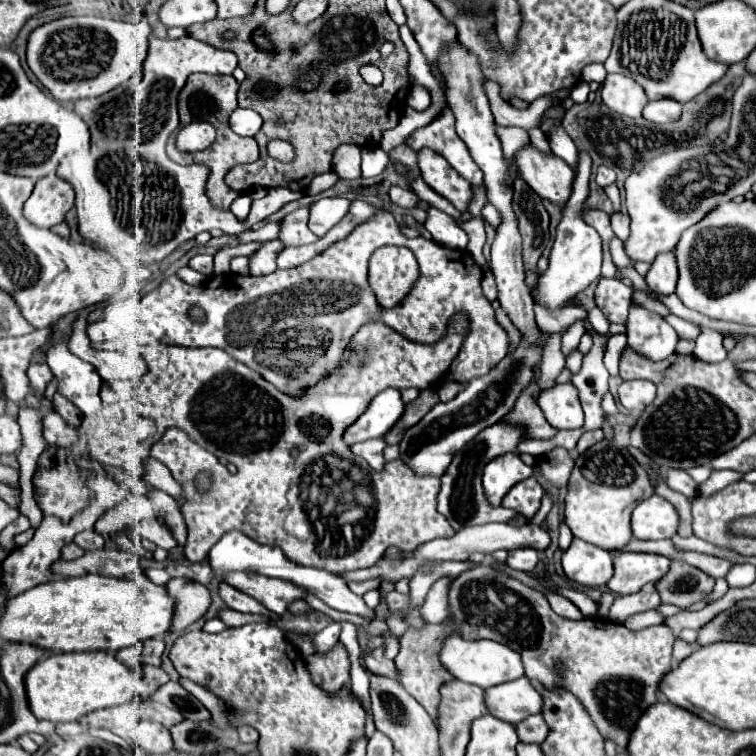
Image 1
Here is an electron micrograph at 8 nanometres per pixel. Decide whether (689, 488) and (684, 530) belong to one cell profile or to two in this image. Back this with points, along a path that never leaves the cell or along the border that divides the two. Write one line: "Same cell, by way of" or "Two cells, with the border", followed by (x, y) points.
Two cells, with the border (662, 473), (669, 488), (684, 494), (690, 499)

